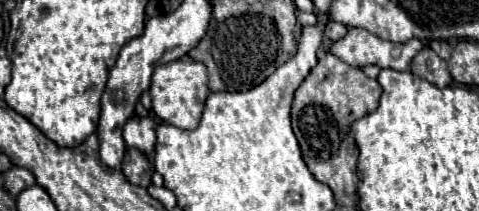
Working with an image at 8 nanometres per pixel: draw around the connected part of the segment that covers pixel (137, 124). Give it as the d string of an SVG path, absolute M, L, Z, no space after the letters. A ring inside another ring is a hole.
M133 115L127 125L123 127L123 139L127 143L127 147L137 147L143 153L153 151L157 135L155 135L155 121L151 119L151 115L139 119L137 115Z

